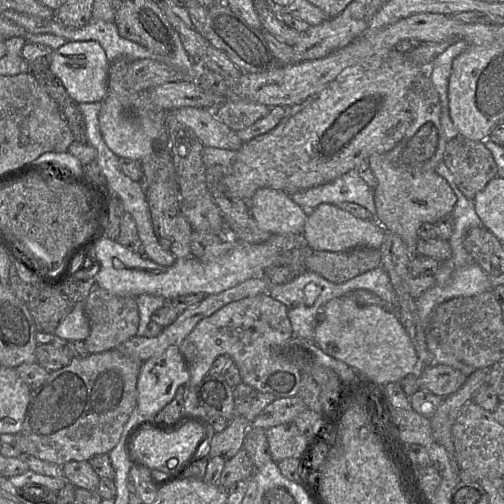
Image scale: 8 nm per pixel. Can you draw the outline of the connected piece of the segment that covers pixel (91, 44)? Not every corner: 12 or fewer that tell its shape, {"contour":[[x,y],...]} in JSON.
{"contour":[[96,41],[67,42],[49,68],[77,103],[108,95]]}

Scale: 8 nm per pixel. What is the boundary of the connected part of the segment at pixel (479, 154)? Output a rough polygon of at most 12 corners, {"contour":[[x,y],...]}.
{"contour":[[457,135],[443,161],[469,199],[497,175],[484,142]]}

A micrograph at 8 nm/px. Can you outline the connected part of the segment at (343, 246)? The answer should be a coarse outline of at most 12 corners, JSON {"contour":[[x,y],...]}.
{"contour":[[335,204],[308,212],[314,250],[380,249],[384,227]]}

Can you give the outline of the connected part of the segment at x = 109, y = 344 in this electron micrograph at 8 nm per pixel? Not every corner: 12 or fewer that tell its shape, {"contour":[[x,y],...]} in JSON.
{"contour":[[95,284],[83,306],[89,354],[136,335],[136,297]]}

